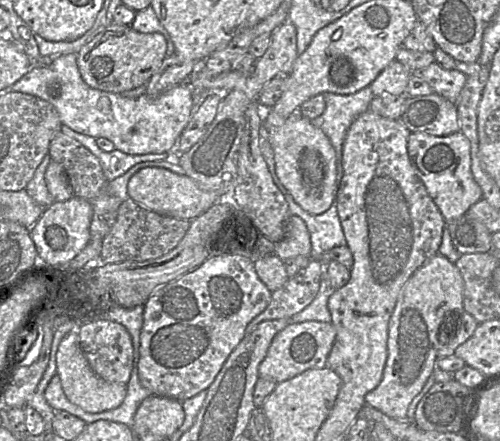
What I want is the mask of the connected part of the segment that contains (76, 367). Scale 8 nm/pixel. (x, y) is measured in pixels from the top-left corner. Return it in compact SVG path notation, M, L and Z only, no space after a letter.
M70 332L60 343L56 364L57 375L60 377L67 399L84 411L101 413L116 409L123 403L127 394L126 385L107 382L94 373L81 350L77 333Z

